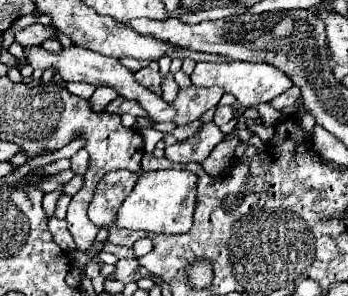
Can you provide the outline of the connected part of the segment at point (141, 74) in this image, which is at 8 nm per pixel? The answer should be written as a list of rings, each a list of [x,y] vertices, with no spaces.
[[[153,60],[149,62],[149,66],[137,70],[135,74],[135,80],[145,86],[145,88],[151,88],[151,86],[161,86],[161,74],[159,74],[159,64]]]

